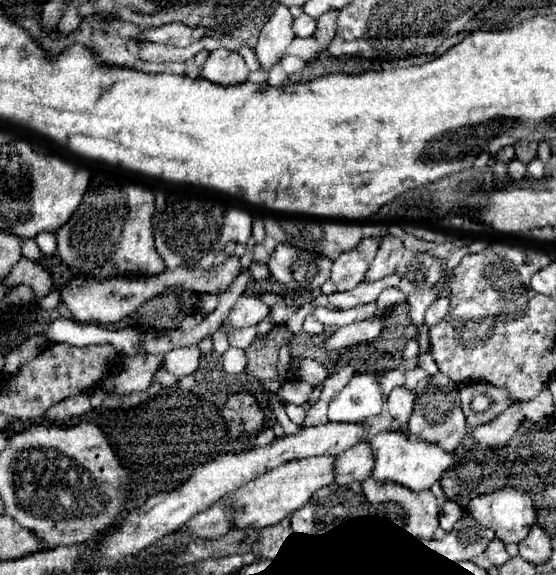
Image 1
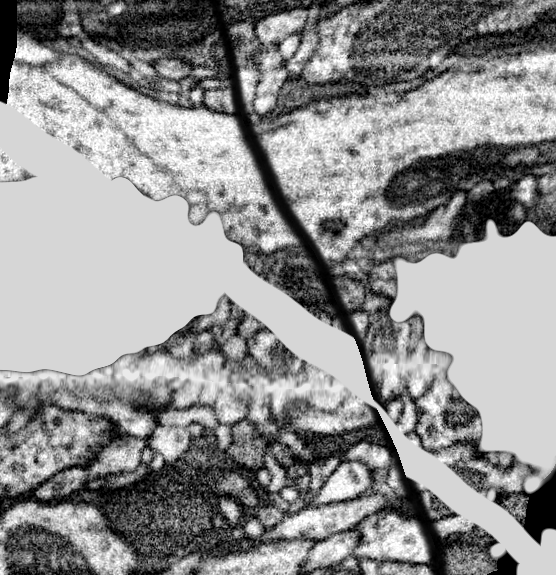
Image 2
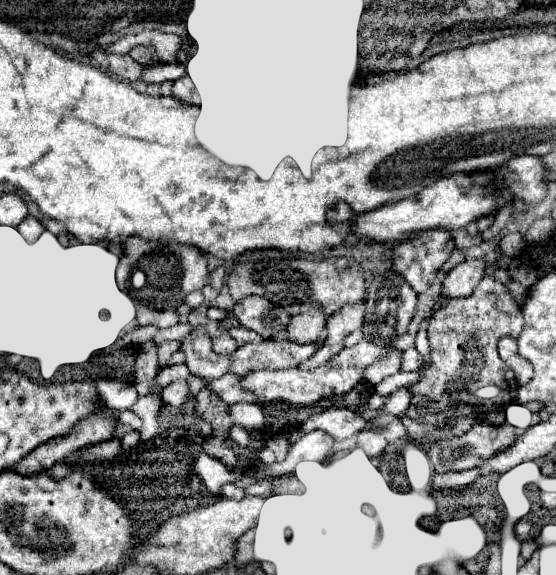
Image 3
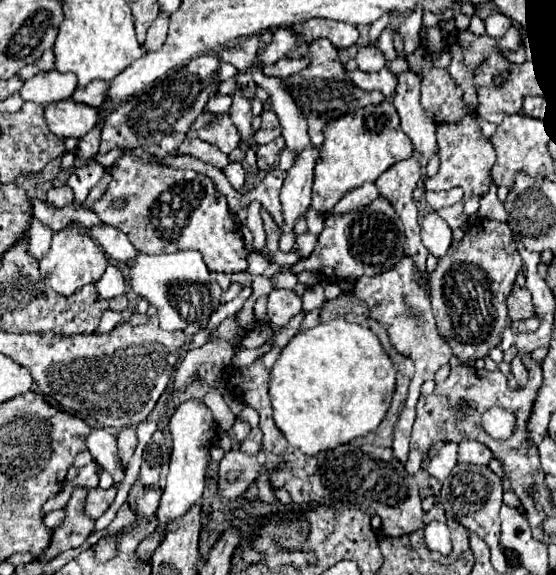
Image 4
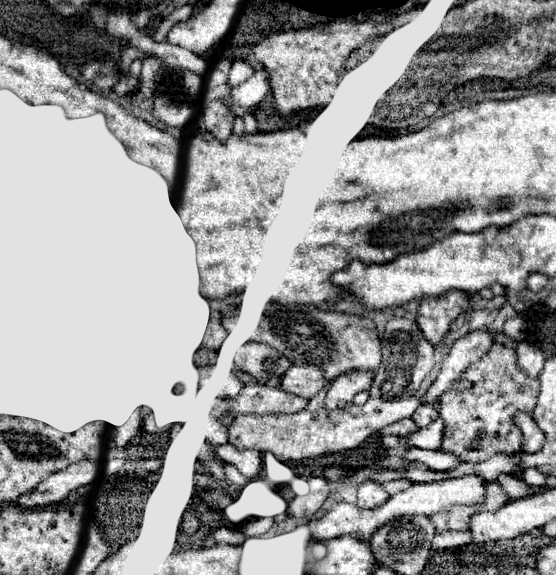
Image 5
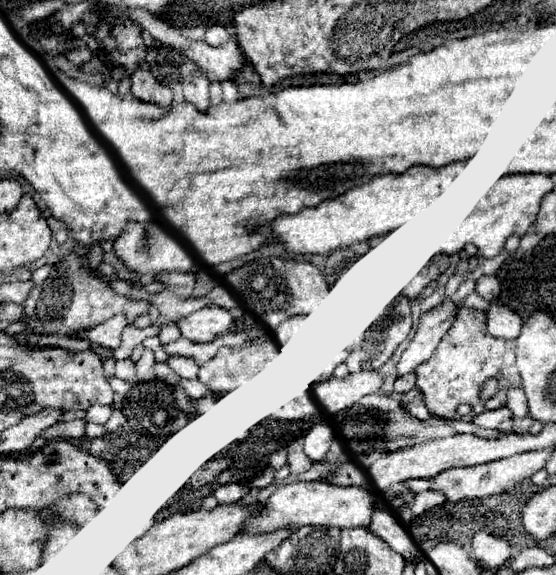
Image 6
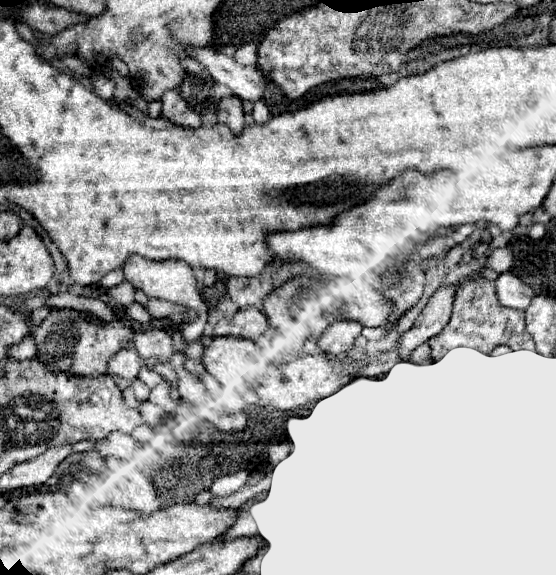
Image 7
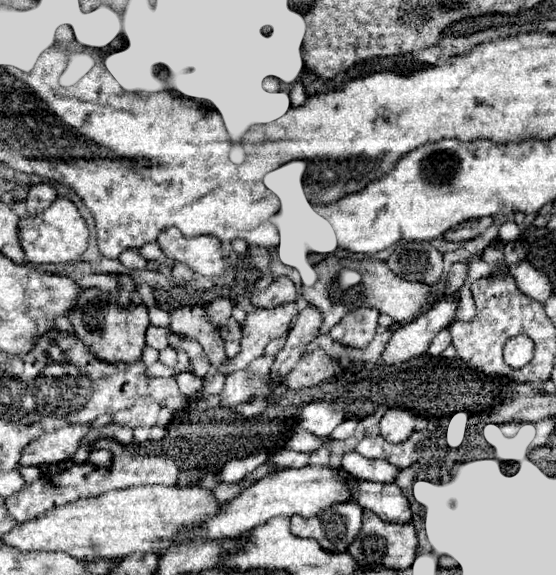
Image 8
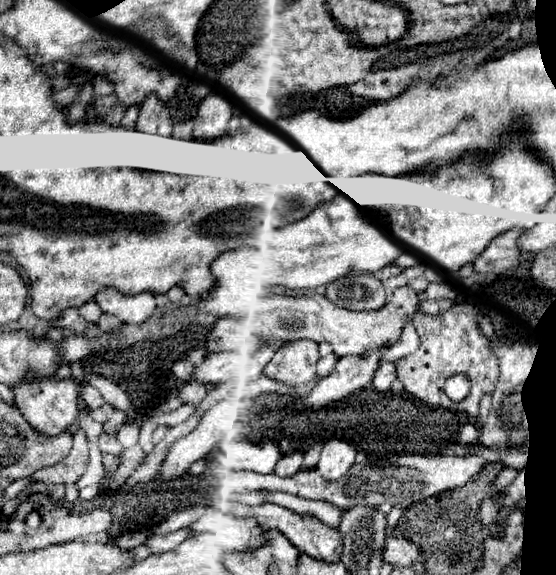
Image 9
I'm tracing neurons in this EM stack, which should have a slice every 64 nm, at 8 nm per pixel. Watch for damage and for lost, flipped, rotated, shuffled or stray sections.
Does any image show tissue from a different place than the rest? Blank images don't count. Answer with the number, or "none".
4

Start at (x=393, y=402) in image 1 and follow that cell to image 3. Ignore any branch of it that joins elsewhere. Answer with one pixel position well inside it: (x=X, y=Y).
(x=370, y=443)

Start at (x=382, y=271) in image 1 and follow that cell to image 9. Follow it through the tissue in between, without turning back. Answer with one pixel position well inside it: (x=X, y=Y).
(x=295, y=364)

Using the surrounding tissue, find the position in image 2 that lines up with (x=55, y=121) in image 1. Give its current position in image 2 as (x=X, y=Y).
(x=60, y=132)

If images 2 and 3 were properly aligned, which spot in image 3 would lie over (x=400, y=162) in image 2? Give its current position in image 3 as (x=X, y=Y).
(x=393, y=145)

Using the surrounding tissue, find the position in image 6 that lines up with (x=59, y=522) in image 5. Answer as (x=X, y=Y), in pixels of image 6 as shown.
(x=28, y=465)

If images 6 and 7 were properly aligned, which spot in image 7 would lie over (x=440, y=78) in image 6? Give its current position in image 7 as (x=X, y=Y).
(x=463, y=86)

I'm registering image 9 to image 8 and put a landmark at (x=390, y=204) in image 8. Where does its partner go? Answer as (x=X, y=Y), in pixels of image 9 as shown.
(x=333, y=239)

